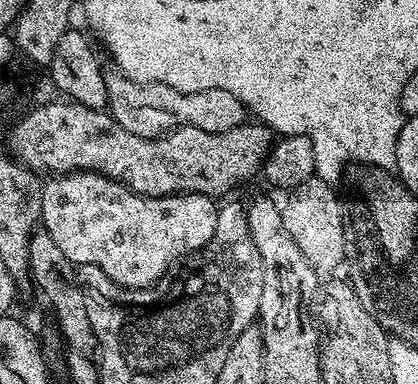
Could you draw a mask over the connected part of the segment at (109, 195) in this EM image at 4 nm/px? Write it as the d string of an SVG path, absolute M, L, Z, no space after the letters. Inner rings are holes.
M72 171L70 175L51 177L43 184L43 196L41 197L41 227L53 237L58 248L65 253L65 257L74 265L88 263L94 267L100 267L104 273L116 283L116 285L128 289L149 287L163 275L171 270L172 266L178 264L184 257L200 251L213 237L213 229L217 225L219 207L216 200L209 195L162 195L161 197L149 197L148 195L136 195L123 183L116 179L110 179L104 175L98 175L96 171Z

